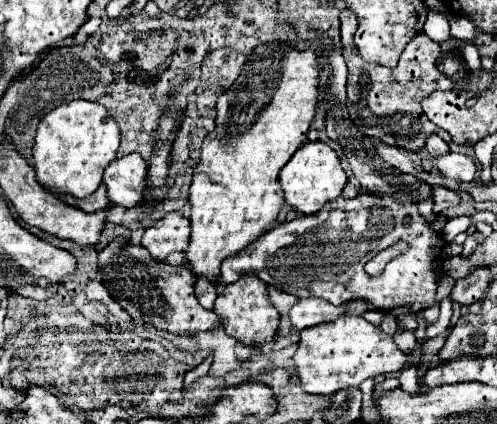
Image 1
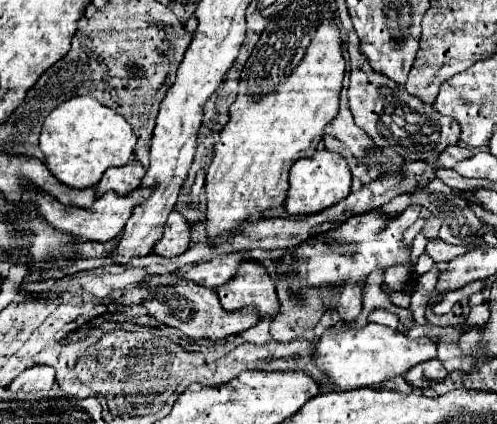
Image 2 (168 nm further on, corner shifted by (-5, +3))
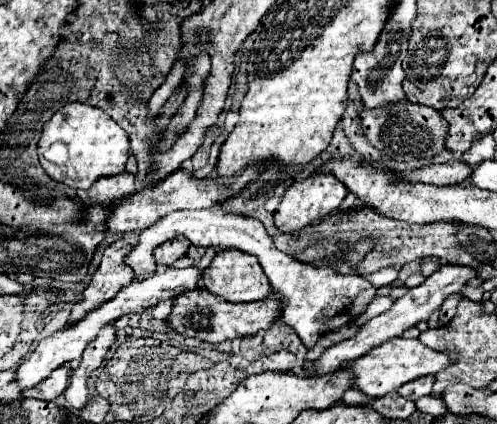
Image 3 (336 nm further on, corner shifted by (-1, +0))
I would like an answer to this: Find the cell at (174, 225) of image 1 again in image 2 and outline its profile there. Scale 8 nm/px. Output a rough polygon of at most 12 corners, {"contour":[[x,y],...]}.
{"contour":[[170,212],[154,252],[180,256],[190,246],[190,224]]}

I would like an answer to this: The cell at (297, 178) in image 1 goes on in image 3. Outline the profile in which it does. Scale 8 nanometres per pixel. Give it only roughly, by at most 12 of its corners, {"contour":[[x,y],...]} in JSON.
{"contour":[[314,173],[286,189],[274,213],[282,233],[338,211],[346,187]]}

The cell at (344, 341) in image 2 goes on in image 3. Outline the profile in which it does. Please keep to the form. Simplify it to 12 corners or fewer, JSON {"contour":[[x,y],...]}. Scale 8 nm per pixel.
{"contour":[[396,337],[342,369],[354,389],[384,397],[436,375],[446,353]]}

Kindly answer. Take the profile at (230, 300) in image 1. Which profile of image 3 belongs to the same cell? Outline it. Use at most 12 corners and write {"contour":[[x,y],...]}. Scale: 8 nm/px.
{"contour":[[218,251],[202,271],[210,293],[230,303],[272,293],[258,259]]}

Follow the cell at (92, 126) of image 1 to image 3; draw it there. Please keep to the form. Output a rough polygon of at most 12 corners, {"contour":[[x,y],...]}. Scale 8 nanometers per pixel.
{"contour":[[68,103],[44,123],[50,179],[88,189],[122,173],[130,141],[102,109]]}

